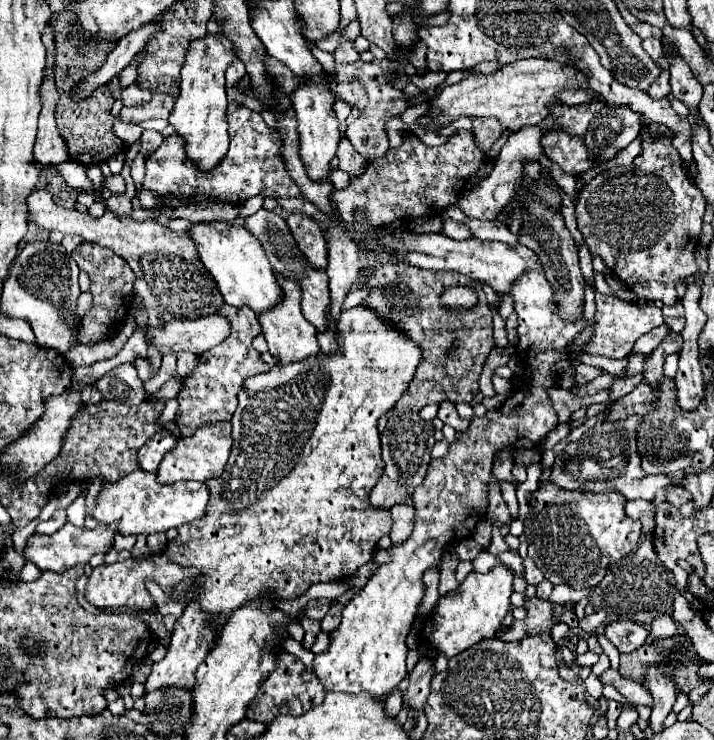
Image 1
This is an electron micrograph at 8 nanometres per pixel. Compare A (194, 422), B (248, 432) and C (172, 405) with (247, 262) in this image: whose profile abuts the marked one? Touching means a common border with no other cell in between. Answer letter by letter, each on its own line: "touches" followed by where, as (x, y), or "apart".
A: touches (240, 304)
B: apart
C: apart

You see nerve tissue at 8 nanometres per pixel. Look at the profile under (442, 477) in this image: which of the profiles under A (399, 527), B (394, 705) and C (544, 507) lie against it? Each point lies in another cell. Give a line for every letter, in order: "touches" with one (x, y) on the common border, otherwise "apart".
A: touches (413, 524)
B: touches (390, 693)
C: apart

